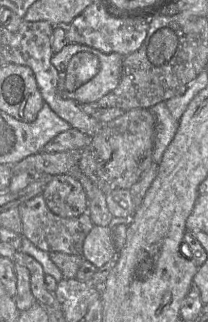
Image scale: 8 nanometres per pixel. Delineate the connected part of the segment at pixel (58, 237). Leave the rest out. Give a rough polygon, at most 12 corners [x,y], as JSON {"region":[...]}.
{"region":[[42,195],[18,206],[37,248],[82,256],[88,213],[54,214]]}

